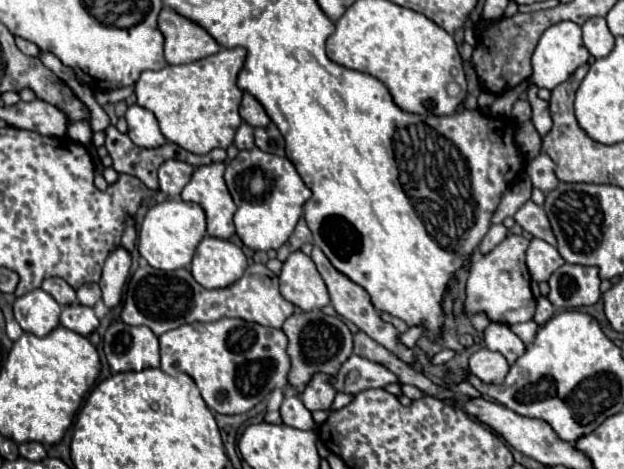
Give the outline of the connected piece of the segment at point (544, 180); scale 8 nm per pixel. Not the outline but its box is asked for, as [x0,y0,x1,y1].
[528,153,560,193]

